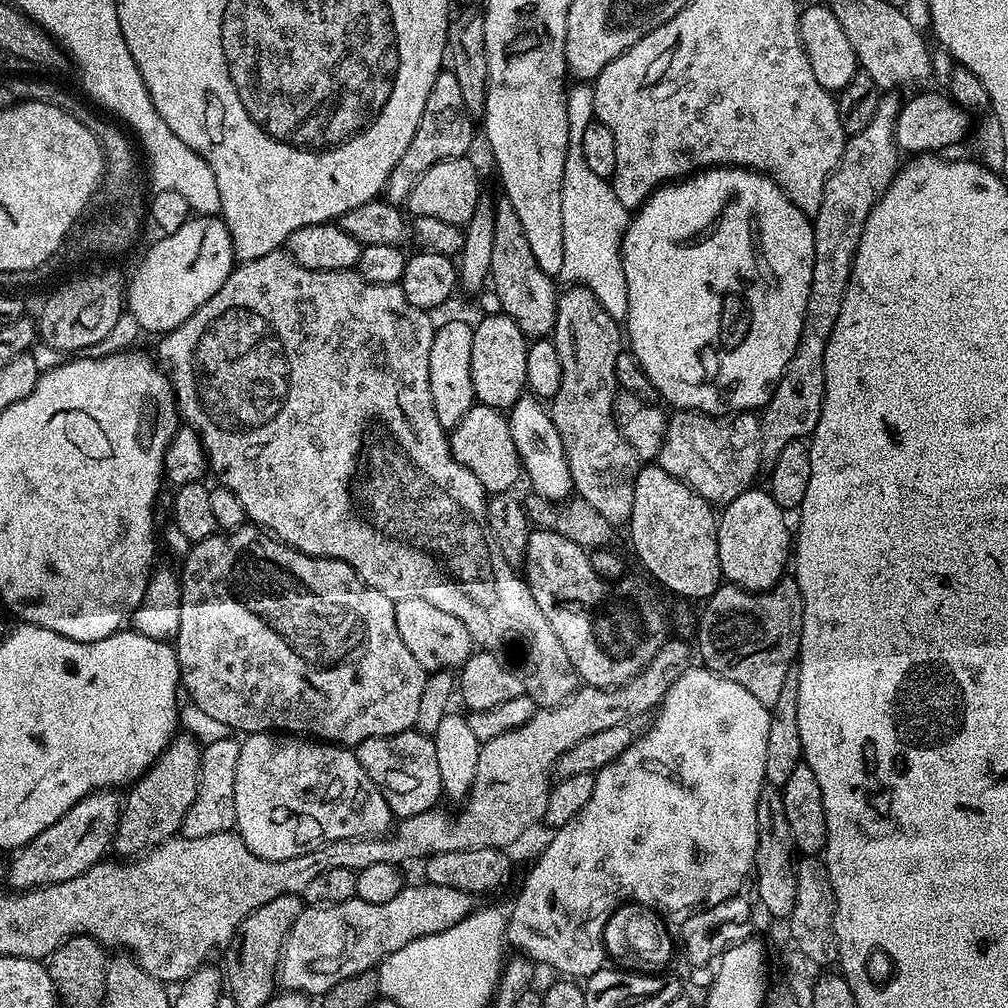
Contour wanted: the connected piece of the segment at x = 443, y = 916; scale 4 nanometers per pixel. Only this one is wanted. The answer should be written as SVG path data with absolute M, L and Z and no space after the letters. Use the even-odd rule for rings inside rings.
M419 882L413 888L401 887L390 902L371 904L353 898L337 904L308 904L298 914L298 922L286 934L276 967L281 989L298 992L309 998L320 998L351 976L375 969L394 950L406 942L438 934L466 918L474 911L473 893Z

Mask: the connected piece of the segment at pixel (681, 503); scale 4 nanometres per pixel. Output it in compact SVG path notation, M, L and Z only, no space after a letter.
M659 466L641 467L634 482L634 510L630 521L632 548L644 568L664 588L680 596L693 596L697 602L716 593L721 587L722 577L718 562L718 538L716 537L717 513L713 505L705 501L690 485L666 474Z

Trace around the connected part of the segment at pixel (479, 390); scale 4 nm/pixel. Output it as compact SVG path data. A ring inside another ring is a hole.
M481 315L479 317L480 321L475 321L472 337L474 338L474 342L470 346L470 382L474 382L474 394L476 395L477 401L479 403L485 404L486 406L490 406L491 408L499 408L501 410L511 409L512 404L514 402L518 402L518 398L520 396L525 395L526 389L528 387L528 383L526 382L526 354L528 353L528 346L530 343L529 337L524 335L524 331L519 328L518 325L515 324L514 321L511 320L510 317L506 315L499 316L485 316Z

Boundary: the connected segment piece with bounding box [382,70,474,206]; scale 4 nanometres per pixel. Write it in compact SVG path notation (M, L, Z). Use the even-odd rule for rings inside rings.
M442 70L438 78L434 78L434 86L430 88L430 98L426 98L426 110L422 110L422 118L418 122L418 130L414 130L414 138L410 138L410 146L406 154L394 166L388 183L384 185L383 199L390 204L403 205L407 201L410 190L414 190L414 182L443 160L453 160L459 156L468 156L468 147L472 144L473 117L468 115L466 102L462 102L462 86L458 86L458 78L454 78L451 70Z

